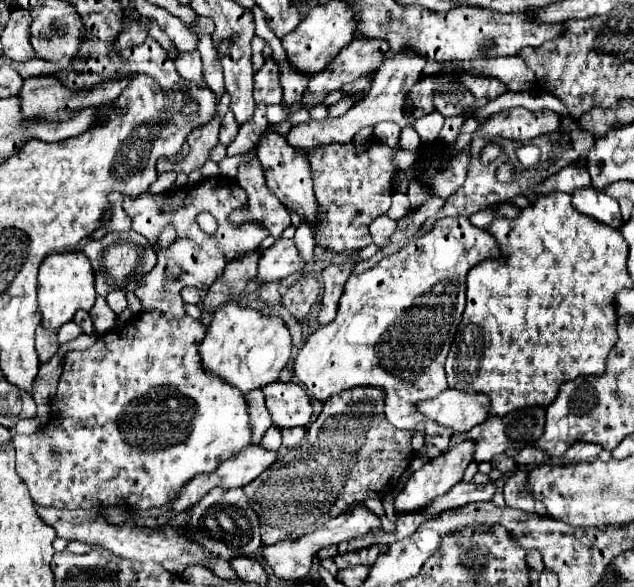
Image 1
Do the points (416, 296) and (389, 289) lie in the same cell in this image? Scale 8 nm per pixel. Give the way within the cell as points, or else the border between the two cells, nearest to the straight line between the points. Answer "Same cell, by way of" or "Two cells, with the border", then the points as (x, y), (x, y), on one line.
Same cell, by way of (404, 285)

